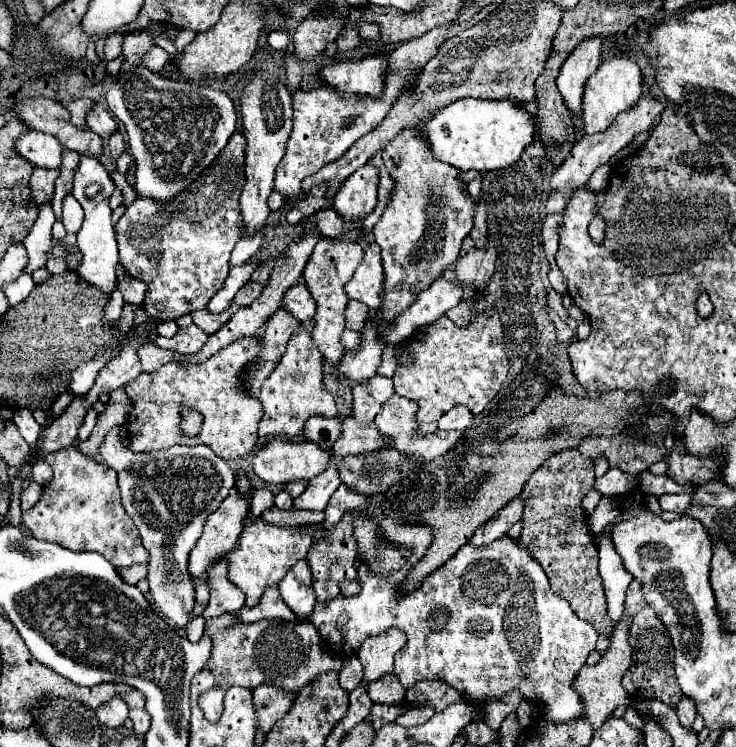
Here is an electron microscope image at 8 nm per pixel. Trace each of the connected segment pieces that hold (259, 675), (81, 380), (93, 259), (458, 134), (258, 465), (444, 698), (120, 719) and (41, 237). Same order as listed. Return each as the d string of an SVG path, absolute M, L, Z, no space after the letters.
M220 614L216 618L206 618L204 636L212 640L212 654L206 668L216 676L216 686L202 694L200 700L204 716L210 722L216 722L222 716L224 694L230 686L246 686L254 690L260 684L270 684L284 692L300 692L318 676L342 670L342 658L336 652L324 650L322 646L320 656L320 636L310 622L258 620L246 624L236 614Z
M98 356L94 362L82 364L80 370L76 370L76 372L72 374L72 384L70 384L72 392L78 392L80 396L86 394L86 392L90 390L92 382L94 382L96 374L100 372L100 368L104 368L104 364L108 362L108 358L110 358L110 356Z
M80 156L80 166L74 176L74 198L80 202L84 208L84 224L80 232L76 234L76 246L82 254L82 260L76 268L76 272L90 284L100 286L104 292L112 292L110 284L114 282L116 276L116 266L118 266L118 248L116 248L116 238L114 238L114 226L112 226L112 208L110 208L110 196L114 192L114 182L106 168L100 164L96 158Z
M462 98L416 124L416 132L428 144L436 160L446 162L460 172L466 170L498 170L514 164L524 146L532 142L536 132L534 114L514 106L510 100L476 100Z
M274 438L266 444L262 444L264 448L260 448L252 460L252 470L258 478L262 478L264 482L270 484L286 484L286 482L294 482L294 480L310 480L314 476L318 476L318 472L324 472L330 452L322 452L322 448L318 448L314 442L298 442L298 440L282 440L282 438Z
M424 680L414 684L414 688L406 690L405 698L408 704L432 706L436 712L444 710L452 702L462 700L462 696L454 688L450 688L448 684L442 684L440 680Z
M110 698L106 704L102 704L102 708L96 710L96 716L100 720L102 726L108 728L120 728L124 724L124 720L128 718L128 706L124 700L120 698Z
M30 232L28 238L24 240L24 246L26 246L28 258L30 258L26 272L44 268L48 262L48 256L52 252L52 242L48 240L48 232Z

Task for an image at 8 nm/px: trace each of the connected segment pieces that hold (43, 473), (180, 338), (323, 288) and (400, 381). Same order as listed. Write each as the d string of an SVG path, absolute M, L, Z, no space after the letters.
M38 460L38 464L32 468L32 478L46 486L52 480L52 468L44 460Z
M192 324L188 328L180 328L172 338L158 336L156 346L174 350L178 354L196 354L206 344L206 340L208 340L208 334L202 332L196 324Z
M322 236L304 270L304 282L310 288L310 294L314 296L318 306L312 340L332 366L338 364L344 352L344 346L340 344L340 334L344 332L344 308L348 304L348 298L344 294L344 284L350 280L350 276L362 262L362 256L364 256L364 250L356 240L338 240L338 238Z
M494 310L478 314L472 320L472 334L442 316L426 330L426 334L412 336L410 352L414 354L414 364L410 368L398 366L392 380L396 394L420 404L416 414L420 422L436 422L456 404L470 408L472 414L480 414L498 394L508 374L502 324Z

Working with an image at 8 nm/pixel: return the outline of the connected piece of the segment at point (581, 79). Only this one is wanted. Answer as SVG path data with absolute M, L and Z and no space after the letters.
M602 38L586 40L586 44L574 48L572 56L564 62L556 78L558 90L574 120L582 120L582 94L586 80L600 66L600 48L602 48Z

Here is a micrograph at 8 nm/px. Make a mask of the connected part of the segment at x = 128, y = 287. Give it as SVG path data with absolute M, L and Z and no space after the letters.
M126 280L126 284L122 284L122 296L128 304L134 304L134 306L140 306L146 298L146 292L148 292L148 282L144 280Z

